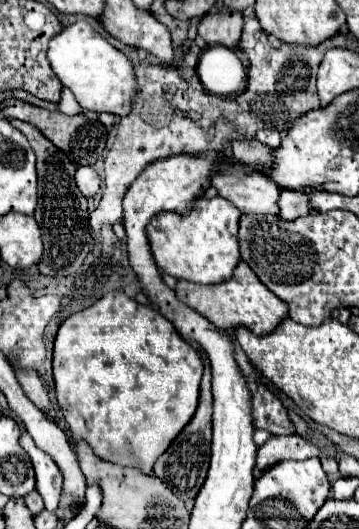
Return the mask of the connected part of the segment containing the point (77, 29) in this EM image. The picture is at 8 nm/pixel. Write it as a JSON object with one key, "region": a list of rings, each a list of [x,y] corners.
{"region":[[[86,20],[74,22],[62,28],[56,38],[50,38],[46,58],[62,86],[72,90],[82,108],[94,112],[110,112],[116,116],[126,116],[130,112],[132,96],[136,92],[132,62],[106,38],[102,38]]]}

